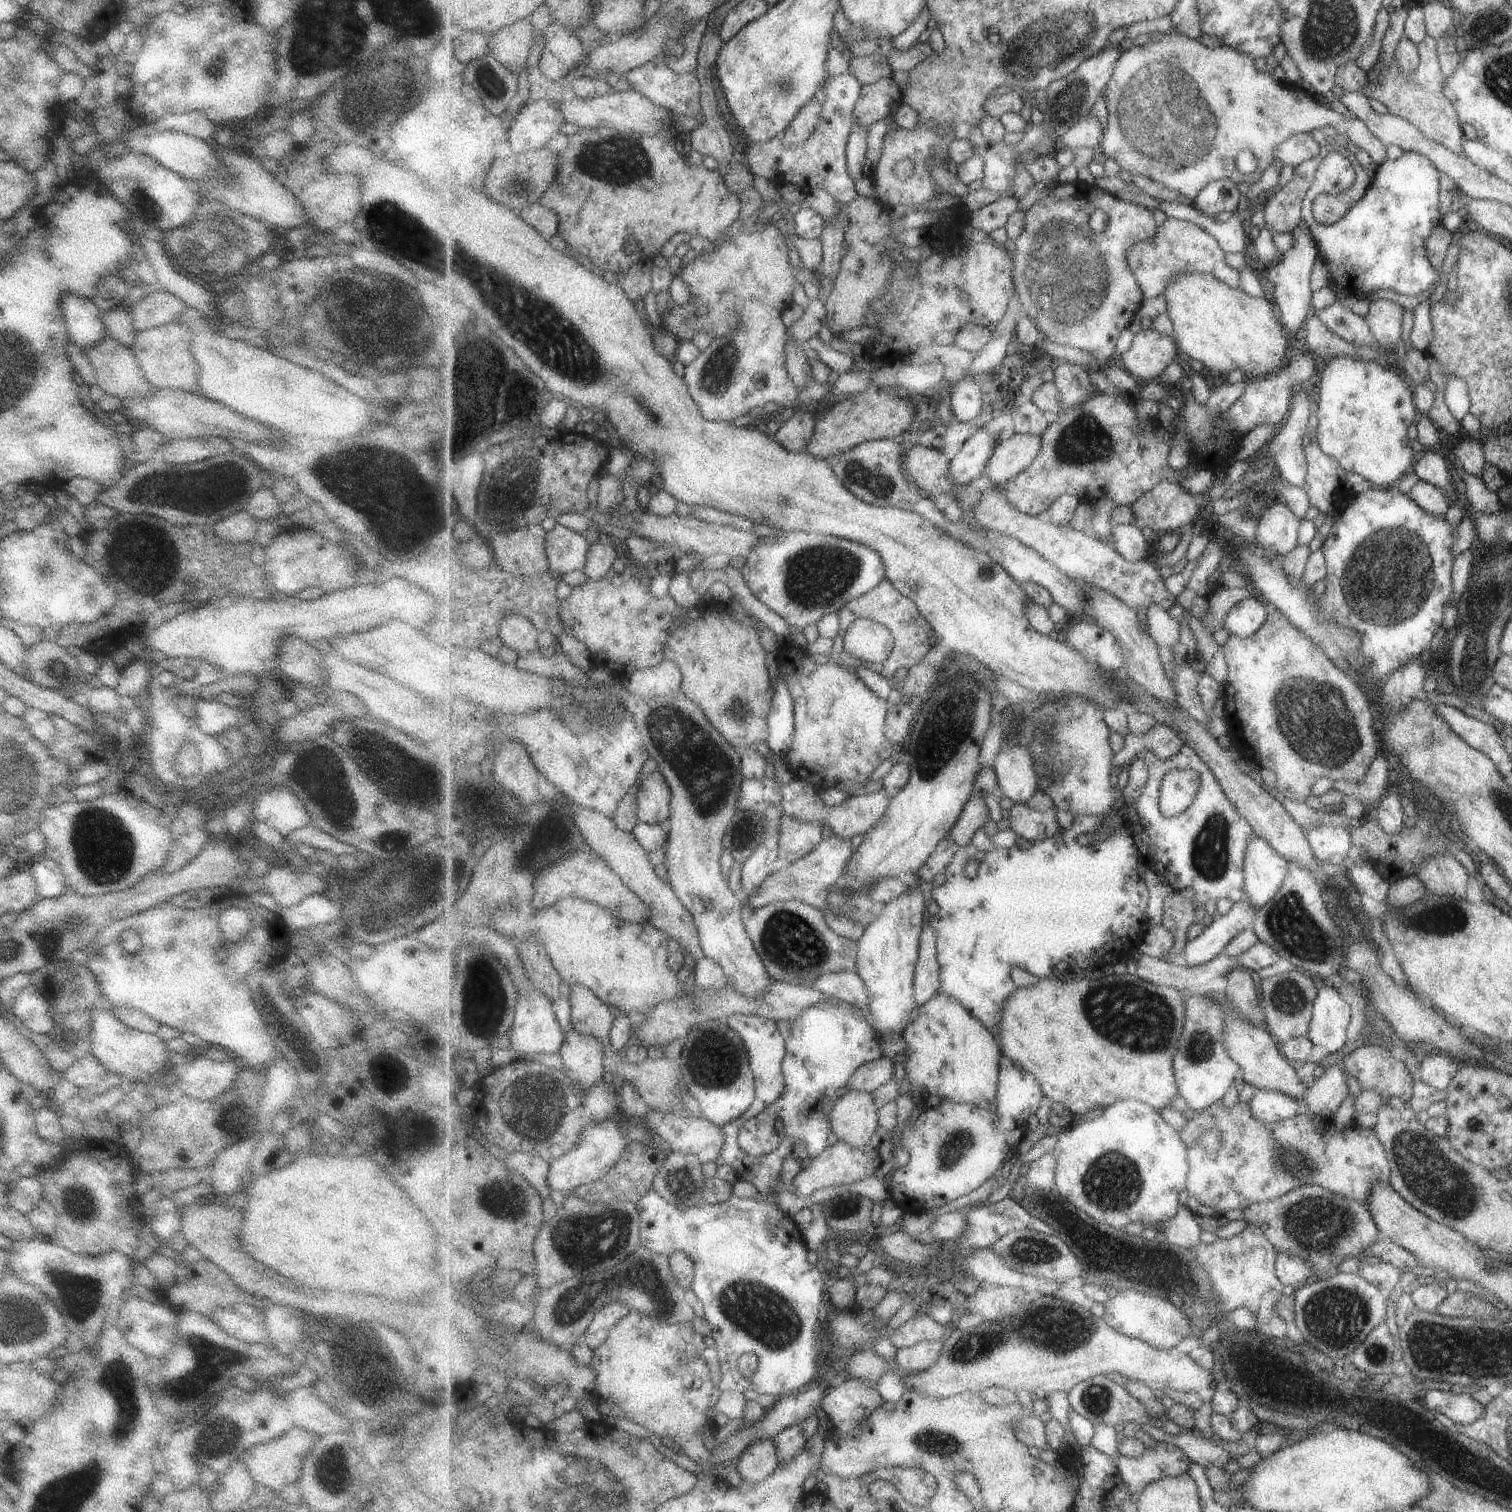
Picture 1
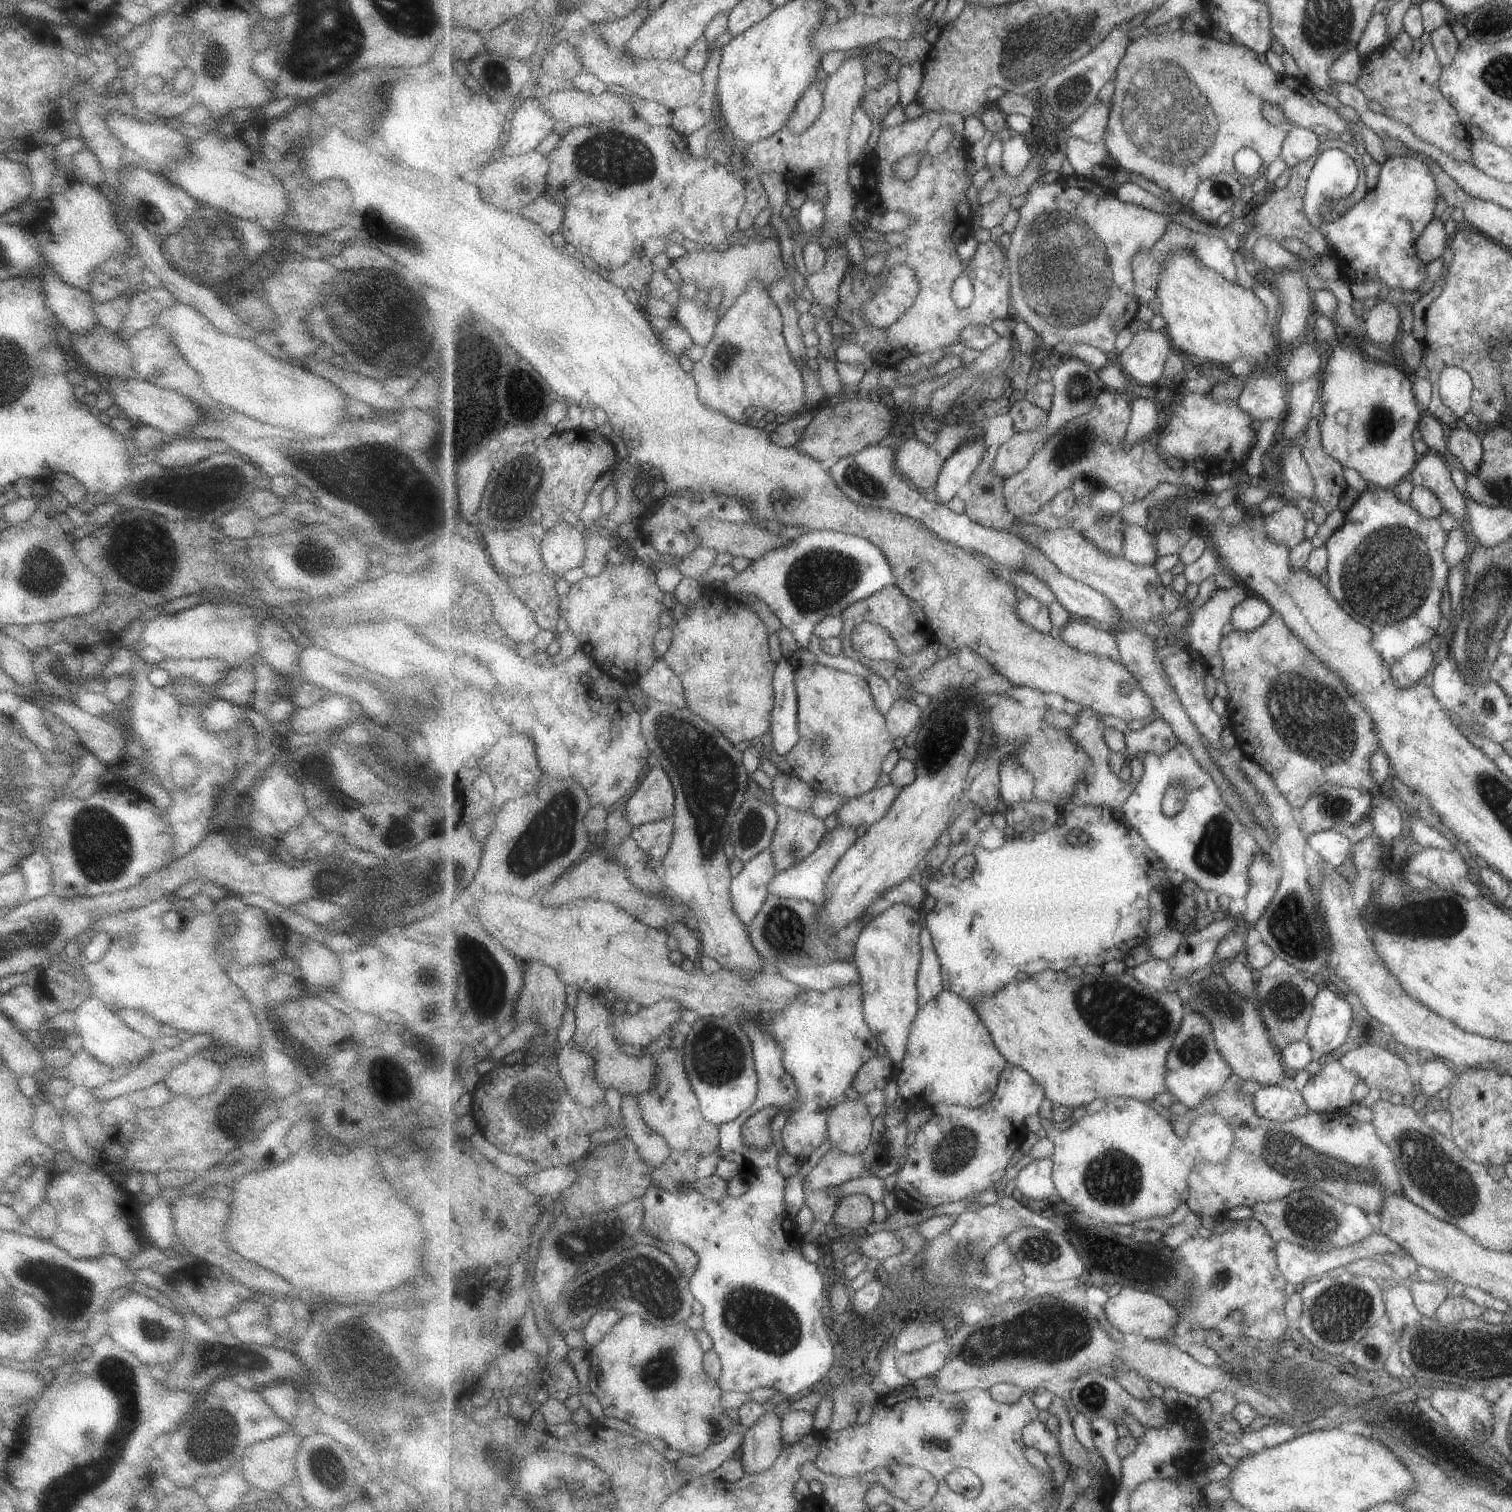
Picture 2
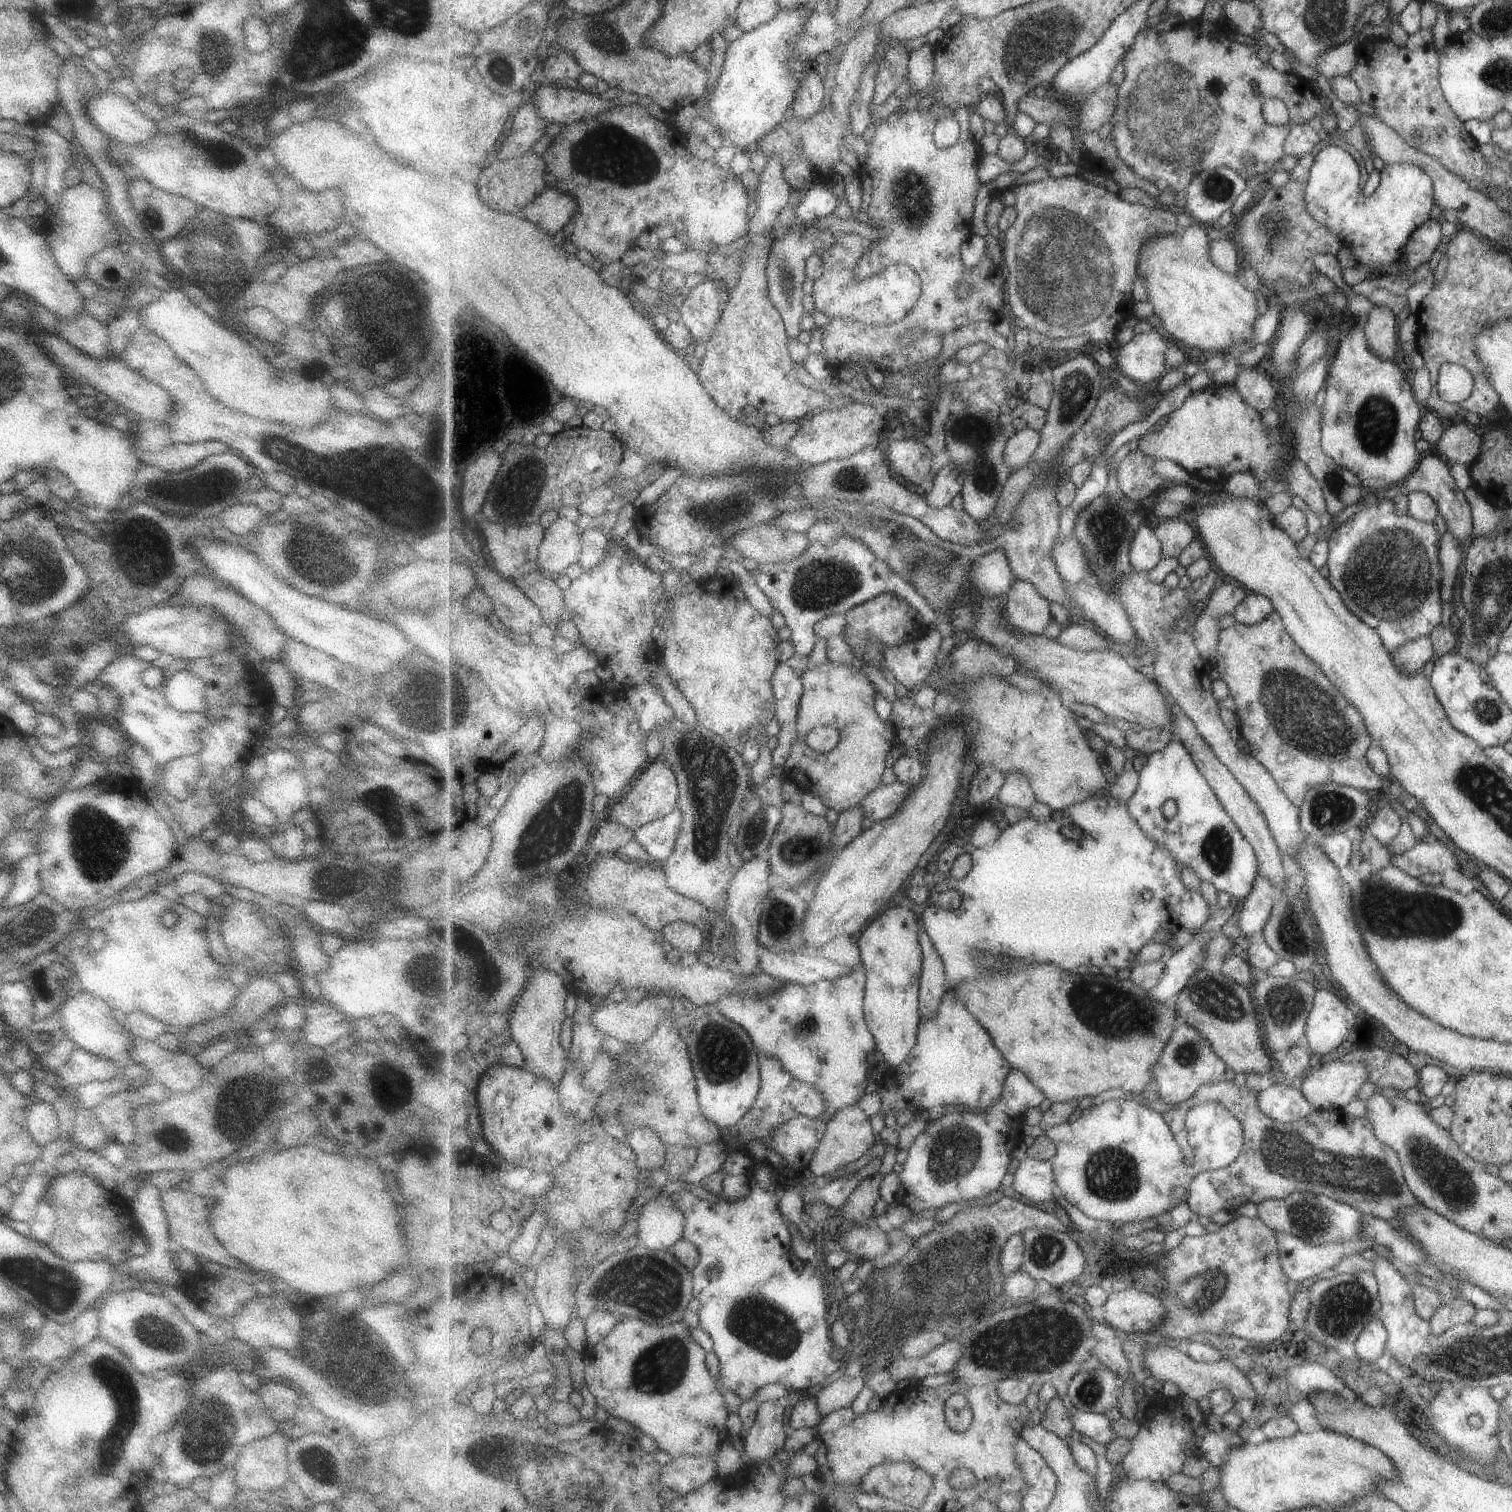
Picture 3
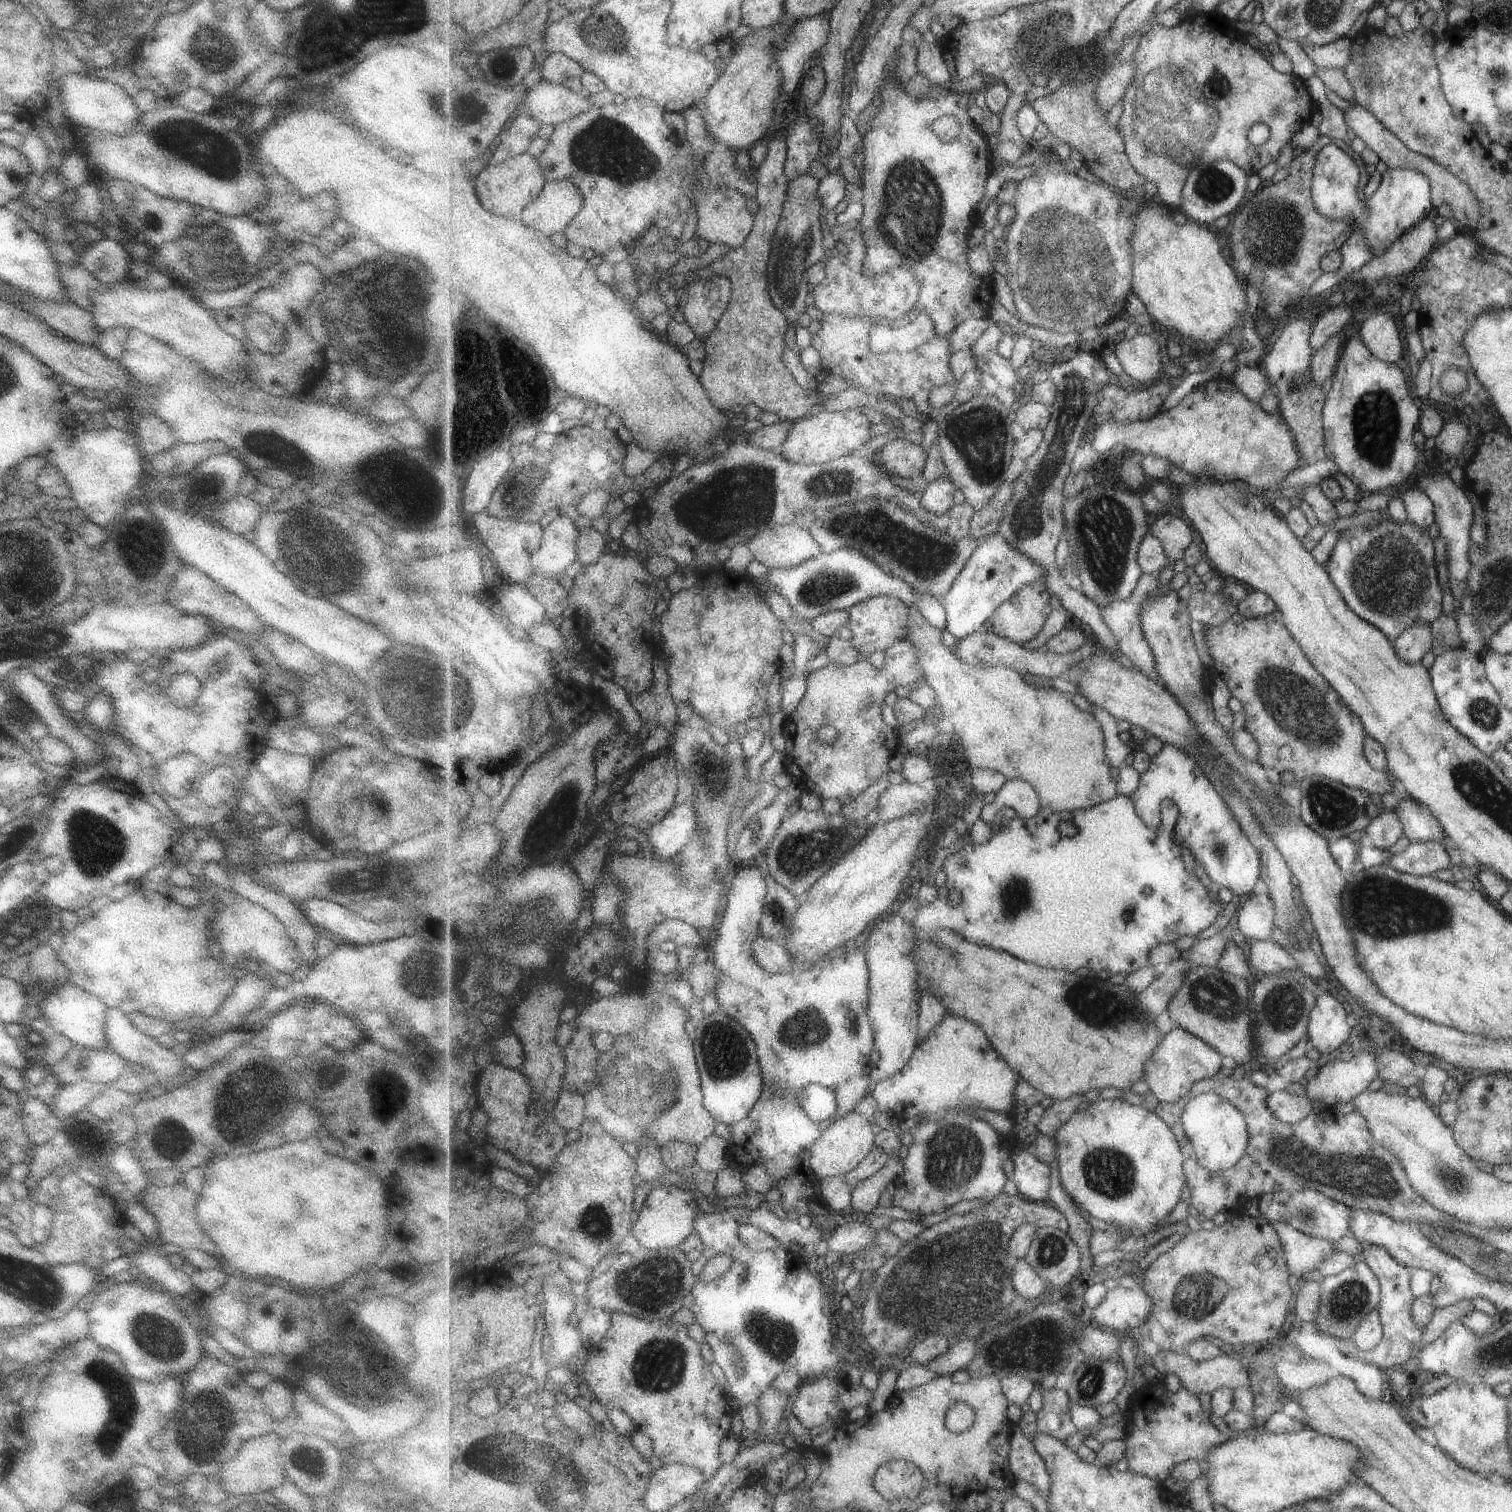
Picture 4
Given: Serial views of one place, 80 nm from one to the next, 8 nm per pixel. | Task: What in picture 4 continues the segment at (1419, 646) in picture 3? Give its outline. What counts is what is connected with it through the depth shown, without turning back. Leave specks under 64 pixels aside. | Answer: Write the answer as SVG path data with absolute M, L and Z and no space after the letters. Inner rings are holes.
M1416 623L1405 628L1392 644L1401 661L1419 663L1430 652L1431 641L1430 625Z

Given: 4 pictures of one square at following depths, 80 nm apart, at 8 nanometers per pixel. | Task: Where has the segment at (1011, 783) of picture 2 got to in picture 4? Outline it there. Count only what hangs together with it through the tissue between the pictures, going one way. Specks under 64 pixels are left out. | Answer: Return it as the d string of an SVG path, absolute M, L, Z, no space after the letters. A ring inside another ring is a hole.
M1008 779L1005 786L996 792L995 800L983 806L980 818L990 823L995 814L1007 806L1015 809L1021 818L1031 818L1042 809L1040 796L1029 781Z

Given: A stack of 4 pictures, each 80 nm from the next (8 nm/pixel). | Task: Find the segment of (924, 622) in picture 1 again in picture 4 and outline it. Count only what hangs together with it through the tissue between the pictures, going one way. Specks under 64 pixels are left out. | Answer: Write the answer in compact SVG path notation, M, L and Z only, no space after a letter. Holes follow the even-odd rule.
M879 595L861 604L853 605L849 610L850 619L845 634L853 646L860 652L862 659L871 656L873 652L885 652L890 646L907 638L906 630L910 619L910 608L902 600L889 595Z

